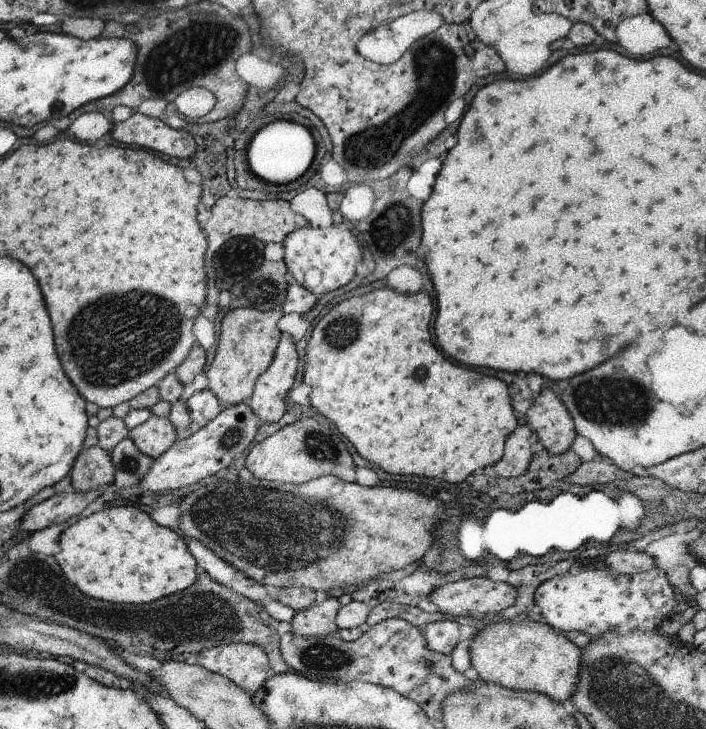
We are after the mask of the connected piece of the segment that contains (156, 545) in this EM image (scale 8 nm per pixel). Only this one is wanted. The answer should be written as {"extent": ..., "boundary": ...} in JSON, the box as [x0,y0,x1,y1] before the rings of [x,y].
{"extent":[53,506,195,604],"boundary":[[[117,506],[109,510],[99,510],[91,516],[81,518],[73,526],[69,526],[61,540],[59,540],[59,554],[53,558],[57,560],[59,568],[63,570],[63,576],[69,584],[73,584],[79,592],[99,598],[113,604],[145,604],[145,602],[157,602],[159,598],[179,594],[181,590],[187,590],[195,584],[195,558],[189,552],[189,546],[185,540],[165,526],[159,526],[147,518],[143,508],[139,506]]]}

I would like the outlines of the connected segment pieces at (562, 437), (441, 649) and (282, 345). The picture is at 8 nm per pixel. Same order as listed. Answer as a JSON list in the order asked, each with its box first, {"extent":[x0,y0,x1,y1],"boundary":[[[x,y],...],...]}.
[{"extent":[527,388,575,456],"boundary":[[[543,388],[539,396],[535,396],[533,406],[529,408],[527,426],[537,434],[539,442],[551,454],[559,456],[567,452],[575,440],[575,424],[565,404],[553,390]]]},{"extent":[421,620,465,656],"boundary":[[[445,620],[445,622],[427,624],[421,630],[421,636],[425,638],[425,646],[431,652],[441,654],[441,656],[449,656],[455,650],[455,646],[461,642],[461,638],[465,636],[465,630],[457,622]]]},{"extent":[247,334,297,424],"boundary":[[[283,334],[277,344],[273,362],[257,378],[253,386],[253,396],[247,400],[247,406],[253,410],[259,422],[277,424],[285,416],[287,412],[285,396],[295,380],[295,368],[297,368],[295,344],[291,342],[289,334]]]}]

